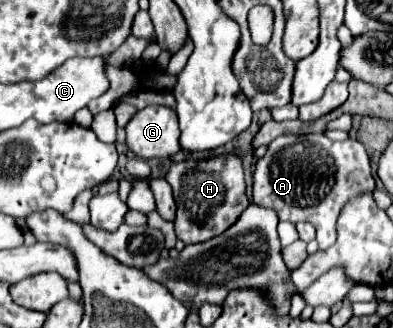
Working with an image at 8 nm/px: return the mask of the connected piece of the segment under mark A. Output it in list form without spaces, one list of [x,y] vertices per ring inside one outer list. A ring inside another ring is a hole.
[[[298,134],[298,136],[278,136],[268,144],[268,152],[258,160],[254,170],[252,202],[258,206],[272,208],[280,220],[288,222],[310,222],[316,228],[316,240],[320,250],[326,250],[336,242],[336,218],[348,202],[350,196],[356,196],[364,190],[374,190],[376,184],[370,172],[370,158],[364,146],[358,140],[332,142],[324,134]]]

